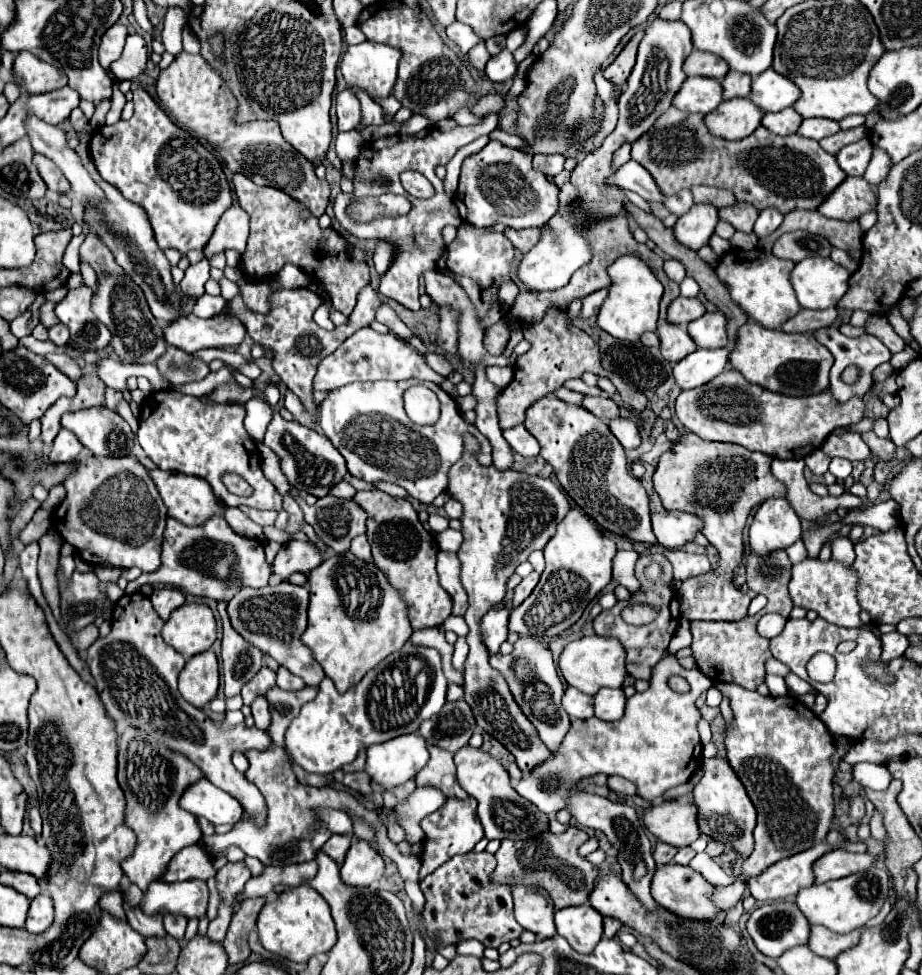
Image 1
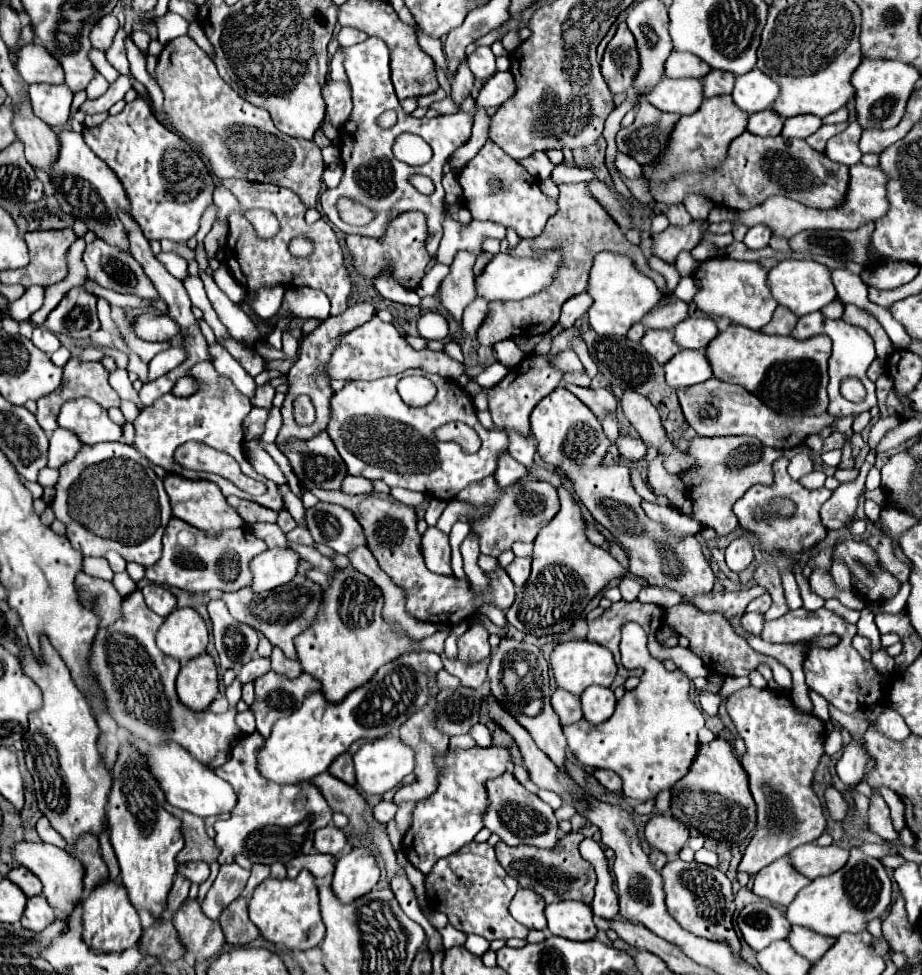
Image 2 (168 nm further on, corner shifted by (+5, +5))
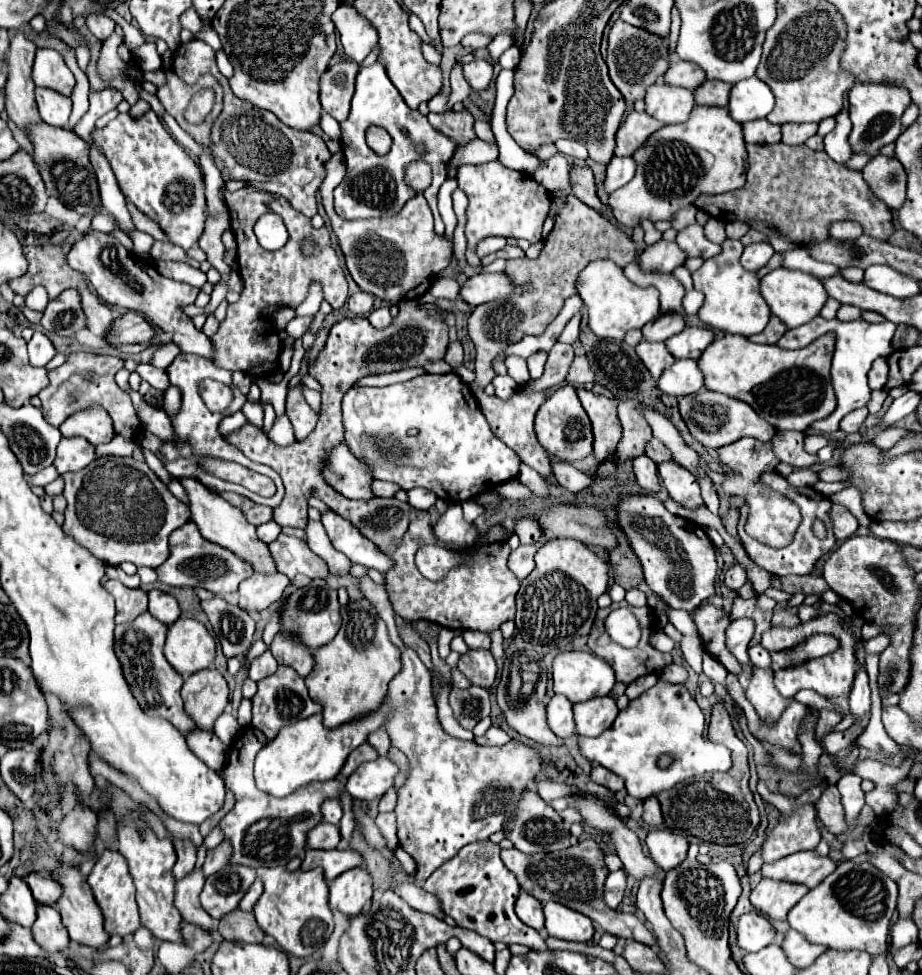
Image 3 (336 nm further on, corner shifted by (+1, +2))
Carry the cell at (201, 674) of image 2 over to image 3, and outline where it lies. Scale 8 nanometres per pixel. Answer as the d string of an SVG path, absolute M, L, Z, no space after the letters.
M216 668L198 670L184 680L184 710L202 730L212 730L214 720L228 704L228 684Z

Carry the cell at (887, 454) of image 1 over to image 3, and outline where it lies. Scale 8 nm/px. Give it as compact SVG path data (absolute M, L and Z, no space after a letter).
M868 408L854 410L854 412L850 412L850 414L842 420L842 426L840 426L840 428L842 428L844 432L848 432L848 434L852 434L852 432L860 432L860 428L862 428L866 416L868 416Z

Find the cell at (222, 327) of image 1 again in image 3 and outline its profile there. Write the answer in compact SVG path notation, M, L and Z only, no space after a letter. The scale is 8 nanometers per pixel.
M128 312L114 320L110 334L106 336L112 344L150 344L156 336L154 328L138 312Z

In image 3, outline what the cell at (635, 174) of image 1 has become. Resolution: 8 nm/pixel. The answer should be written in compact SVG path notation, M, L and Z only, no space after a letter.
M614 156L608 162L608 170L606 170L606 192L614 192L618 188L622 188L624 184L628 184L636 174L636 162L634 158L618 158Z

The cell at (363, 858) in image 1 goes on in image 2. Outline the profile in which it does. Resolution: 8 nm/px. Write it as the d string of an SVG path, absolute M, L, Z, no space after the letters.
M356 847L336 861L332 891L342 903L352 903L370 893L380 879L378 863L370 849Z

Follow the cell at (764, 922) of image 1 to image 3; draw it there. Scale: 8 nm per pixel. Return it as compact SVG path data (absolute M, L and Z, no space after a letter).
M758 912L742 914L736 926L736 934L738 946L746 952L758 952L762 950L762 946L776 942L780 936L776 928L770 924L770 920Z

